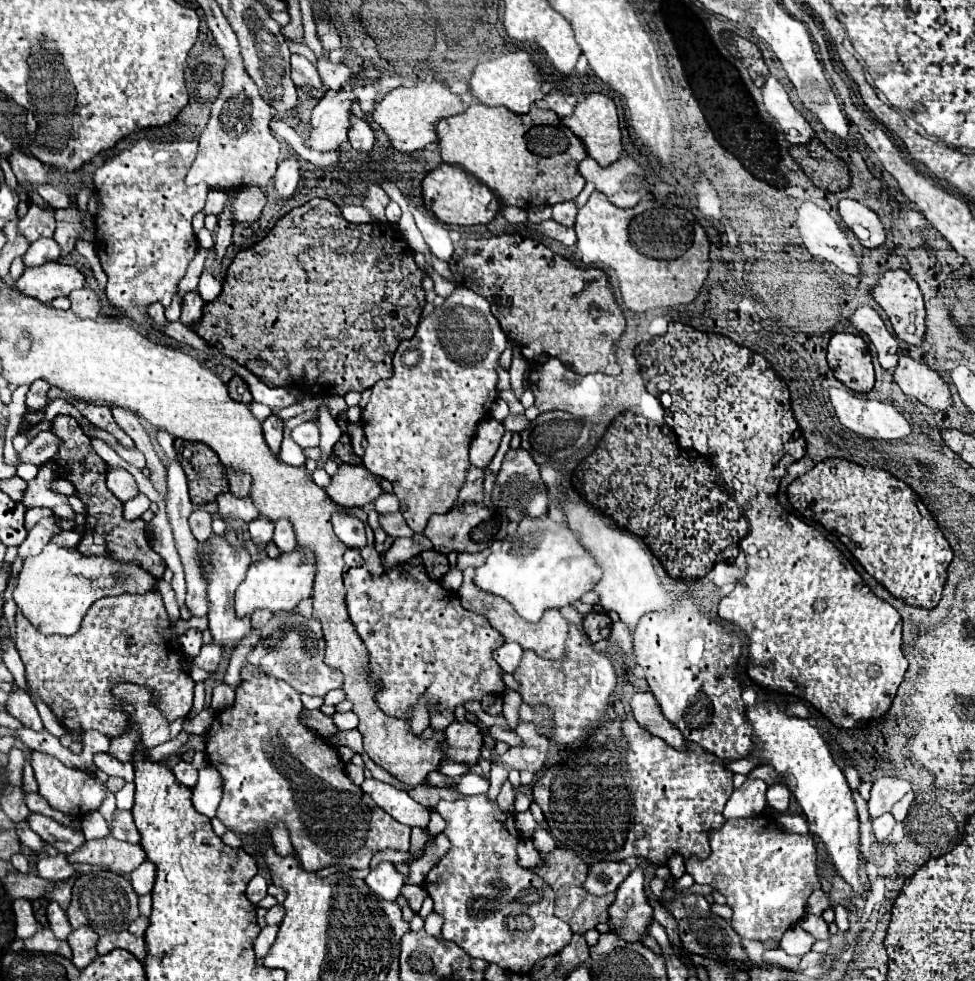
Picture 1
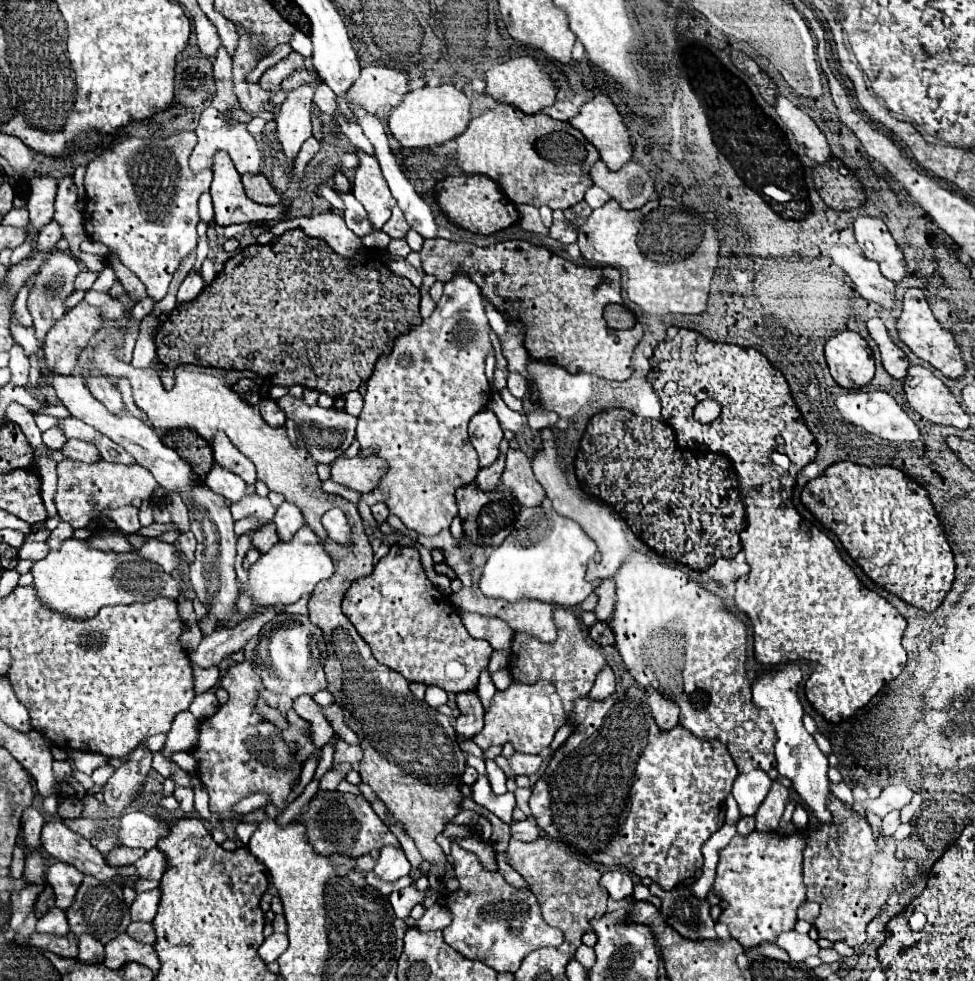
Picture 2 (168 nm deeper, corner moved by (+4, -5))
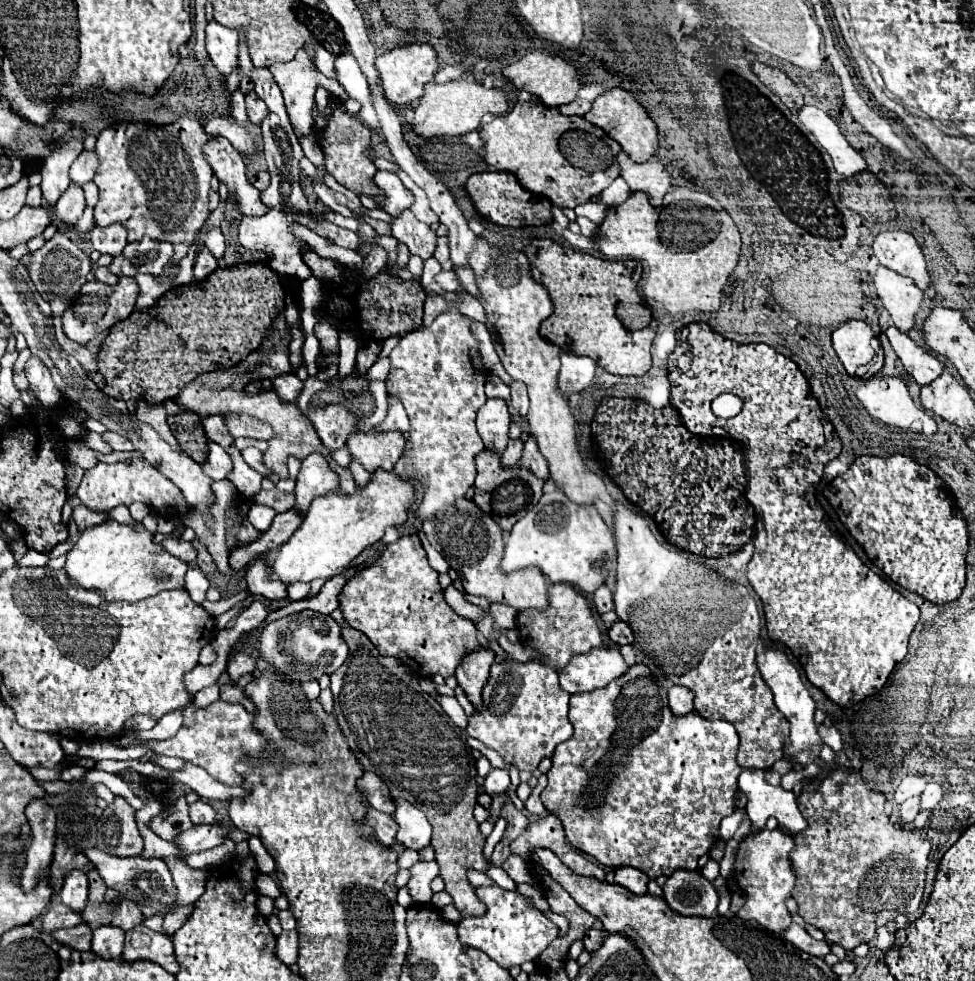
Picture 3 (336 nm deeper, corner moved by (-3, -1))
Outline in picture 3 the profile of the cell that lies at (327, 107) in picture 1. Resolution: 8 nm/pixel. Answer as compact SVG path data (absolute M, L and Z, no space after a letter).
M415 43L409 47L397 47L393 51L387 51L377 57L375 67L379 71L379 87L385 93L385 99L389 103L415 103L423 95L423 85L433 81L433 75L437 71L437 55L431 45L427 43Z

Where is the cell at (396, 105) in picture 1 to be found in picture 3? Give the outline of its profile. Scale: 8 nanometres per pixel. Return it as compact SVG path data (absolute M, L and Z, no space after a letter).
M455 79L443 85L427 83L419 105L413 109L415 115L411 127L423 139L441 137L441 135L465 135L469 131L479 129L481 117L485 113L503 113L505 109L507 109L507 97L499 89L485 89L481 83L463 81L463 79Z

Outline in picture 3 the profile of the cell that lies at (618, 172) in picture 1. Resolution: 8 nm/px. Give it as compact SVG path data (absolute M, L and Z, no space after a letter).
M621 151L617 155L617 163L621 167L621 177L627 181L631 191L643 191L649 197L653 207L661 207L663 195L671 189L671 177L659 161L631 163L631 159Z

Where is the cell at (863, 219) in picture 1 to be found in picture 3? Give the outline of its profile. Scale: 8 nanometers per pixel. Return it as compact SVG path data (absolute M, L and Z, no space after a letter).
M881 231L875 235L873 253L881 265L893 269L895 273L909 277L915 281L919 289L927 289L929 275L925 257L913 239L911 233L905 231Z

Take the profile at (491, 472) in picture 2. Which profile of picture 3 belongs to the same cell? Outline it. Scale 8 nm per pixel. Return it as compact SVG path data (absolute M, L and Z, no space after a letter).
M521 439L509 441L507 449L501 455L501 465L503 467L515 467L517 461L519 461L519 457L521 457L521 449L523 449L523 441Z

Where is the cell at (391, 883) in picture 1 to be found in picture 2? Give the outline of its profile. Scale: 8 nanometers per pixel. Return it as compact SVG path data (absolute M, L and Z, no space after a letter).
M382 847L374 873L384 881L396 881L410 873L410 861L402 847Z

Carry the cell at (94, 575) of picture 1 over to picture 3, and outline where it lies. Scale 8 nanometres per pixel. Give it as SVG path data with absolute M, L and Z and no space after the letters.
M107 519L103 525L91 527L79 535L79 541L65 553L63 569L73 585L87 591L99 591L105 603L137 603L165 589L183 587L189 565L169 555L159 543L153 543L153 533L145 531L141 523L133 529Z

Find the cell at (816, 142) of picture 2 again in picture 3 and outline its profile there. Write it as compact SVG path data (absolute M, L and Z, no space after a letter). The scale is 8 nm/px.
M803 105L799 109L799 121L817 137L823 149L831 155L835 171L839 175L851 177L857 171L867 169L865 159L847 143L837 123L825 111L811 107L811 105Z

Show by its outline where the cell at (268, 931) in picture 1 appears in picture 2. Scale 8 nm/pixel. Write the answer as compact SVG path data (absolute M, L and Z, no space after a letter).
M272 933L270 937L266 937L266 941L260 945L258 955L266 961L272 963L276 961L288 947L288 935L286 933Z

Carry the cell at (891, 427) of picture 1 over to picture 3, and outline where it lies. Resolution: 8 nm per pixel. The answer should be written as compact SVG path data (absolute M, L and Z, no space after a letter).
M885 377L885 379L871 379L869 383L865 383L863 387L859 387L855 391L859 403L863 403L865 411L885 423L885 425L893 425L893 427L899 427L899 429L909 429L909 431L915 431L915 433L923 433L923 435L933 435L937 431L937 425L935 425L935 419L923 411L921 407L917 407L913 403L913 399L909 397L909 391L905 387L905 383L899 379L899 377Z

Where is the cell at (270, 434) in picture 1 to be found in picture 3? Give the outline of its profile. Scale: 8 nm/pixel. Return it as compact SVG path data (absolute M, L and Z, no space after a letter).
M281 375L281 377L275 377L273 379L273 389L277 393L277 397L283 401L283 403L293 403L297 401L301 389L303 389L303 383L293 375Z

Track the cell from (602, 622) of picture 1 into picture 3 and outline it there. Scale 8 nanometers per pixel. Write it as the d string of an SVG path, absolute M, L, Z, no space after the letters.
M615 621L615 623L609 627L609 637L611 637L611 641L617 643L617 645L629 645L629 643L633 643L633 633L631 633L629 625L623 623L623 621Z

